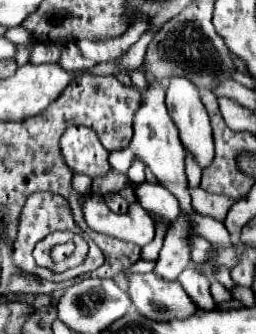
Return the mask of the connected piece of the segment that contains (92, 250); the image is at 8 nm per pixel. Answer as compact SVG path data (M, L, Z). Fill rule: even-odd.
M89 242L89 256L87 256L87 260L85 260L81 266L73 268L73 278L79 276L79 274L83 274L83 272L93 272L93 270L97 270L97 268L103 264L103 260L105 260L105 256L101 254L101 250L99 250L93 242Z

